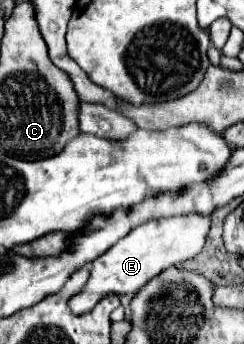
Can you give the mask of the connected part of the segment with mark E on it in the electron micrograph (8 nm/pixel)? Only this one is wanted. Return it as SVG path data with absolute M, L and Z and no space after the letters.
M184 214L184 216L170 216L170 218L158 218L148 220L128 232L122 240L118 240L104 256L98 256L92 262L92 274L86 284L86 288L70 300L70 308L74 314L84 314L92 310L98 300L108 294L122 294L122 292L136 292L140 290L152 276L158 276L170 266L178 266L186 260L192 260L206 242L210 228L210 216L200 214Z

